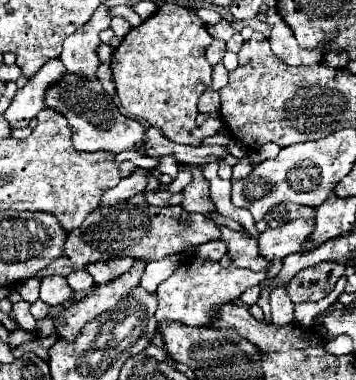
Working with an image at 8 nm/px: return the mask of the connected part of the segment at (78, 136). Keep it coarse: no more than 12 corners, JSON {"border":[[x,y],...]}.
{"border":[[65,74],[45,106],[73,128],[79,152],[143,150],[99,80]]}

